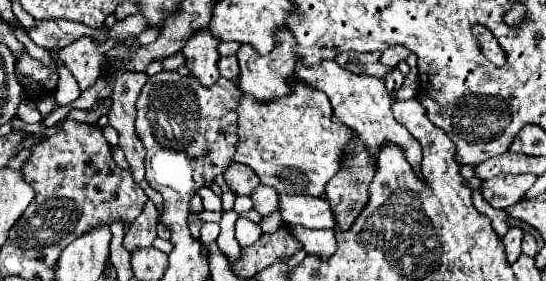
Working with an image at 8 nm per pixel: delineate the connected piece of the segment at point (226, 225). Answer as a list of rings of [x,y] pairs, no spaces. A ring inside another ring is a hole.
[[[223,211],[223,219],[221,219],[221,233],[217,237],[217,245],[219,249],[225,253],[227,261],[231,263],[237,263],[241,254],[241,248],[235,239],[235,219],[239,215],[235,211]]]

